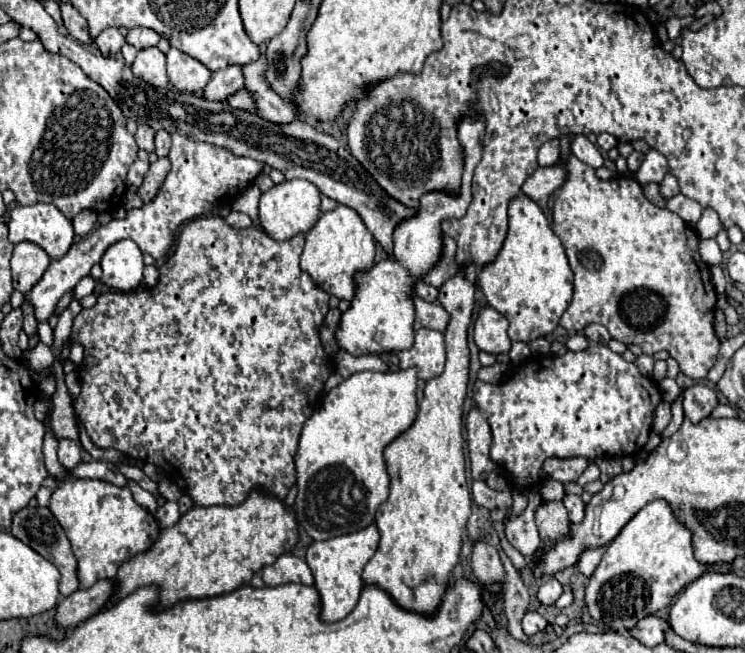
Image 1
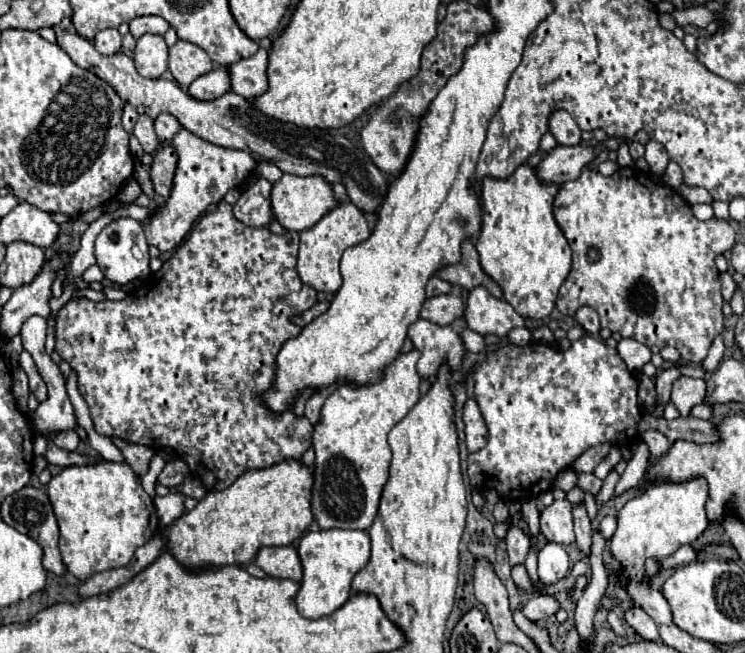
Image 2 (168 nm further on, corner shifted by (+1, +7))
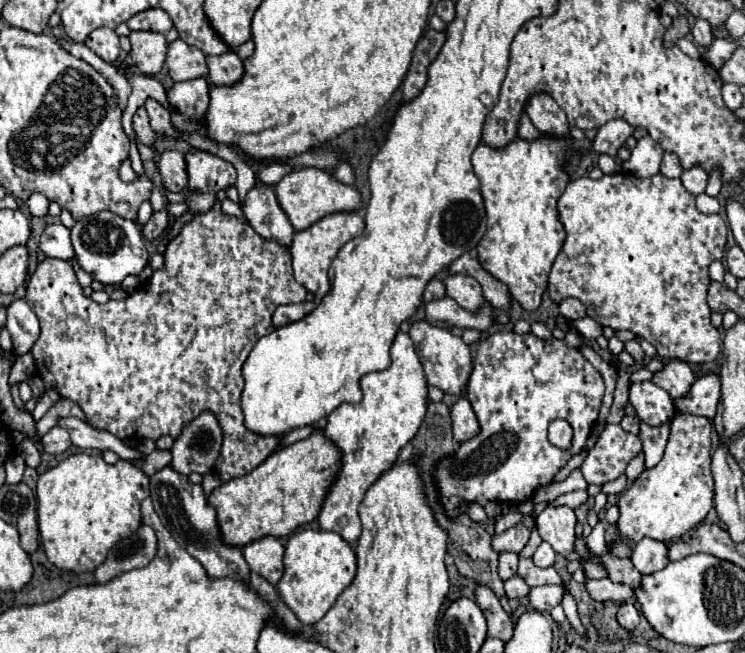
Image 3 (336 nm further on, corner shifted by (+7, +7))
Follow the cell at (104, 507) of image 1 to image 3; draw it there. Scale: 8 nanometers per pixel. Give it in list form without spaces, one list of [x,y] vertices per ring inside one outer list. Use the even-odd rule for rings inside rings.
[[[74,454],[62,460],[56,468],[46,470],[38,478],[36,486],[38,494],[38,526],[44,552],[48,560],[60,570],[72,572],[92,572],[96,566],[104,562],[112,546],[120,542],[120,538],[130,538],[142,524],[140,502],[150,494],[148,478],[140,472],[132,462],[118,460],[116,464],[106,464],[100,456],[90,454]]]

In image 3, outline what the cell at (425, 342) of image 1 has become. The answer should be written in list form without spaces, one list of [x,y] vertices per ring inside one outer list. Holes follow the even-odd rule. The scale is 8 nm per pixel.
[[[412,320],[408,334],[414,340],[416,350],[422,358],[422,368],[424,368],[426,382],[430,386],[438,386],[440,390],[444,390],[448,394],[460,394],[460,390],[466,386],[468,376],[472,372],[470,348],[462,342],[462,338],[454,336],[450,330],[430,326],[430,324],[426,324],[426,320]]]

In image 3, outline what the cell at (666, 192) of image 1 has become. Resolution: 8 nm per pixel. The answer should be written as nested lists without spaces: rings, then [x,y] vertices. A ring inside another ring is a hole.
[[[666,152],[666,154],[664,154],[664,160],[662,160],[662,166],[660,166],[660,172],[662,172],[666,178],[680,178],[682,166],[680,166],[678,156]]]

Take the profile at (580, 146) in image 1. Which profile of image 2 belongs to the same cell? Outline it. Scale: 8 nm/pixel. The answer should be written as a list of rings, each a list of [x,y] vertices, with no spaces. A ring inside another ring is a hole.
[[[554,110],[550,114],[548,130],[552,132],[558,144],[566,144],[566,146],[580,144],[580,128],[566,110]]]

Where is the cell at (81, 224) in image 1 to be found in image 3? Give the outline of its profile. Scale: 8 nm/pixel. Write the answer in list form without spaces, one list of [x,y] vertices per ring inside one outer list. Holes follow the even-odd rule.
[[[32,194],[28,198],[28,206],[30,206],[30,214],[36,218],[44,218],[48,214],[48,200],[42,194]]]

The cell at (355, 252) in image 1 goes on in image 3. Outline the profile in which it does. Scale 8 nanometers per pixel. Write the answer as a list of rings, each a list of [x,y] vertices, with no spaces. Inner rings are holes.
[[[336,212],[328,214],[322,220],[314,222],[310,228],[296,232],[290,244],[290,254],[292,254],[292,268],[294,268],[294,278],[300,282],[308,292],[312,292],[318,300],[328,294],[330,290],[330,280],[328,280],[328,268],[332,260],[336,258],[338,250],[352,238],[360,236],[364,232],[364,220],[356,212]]]

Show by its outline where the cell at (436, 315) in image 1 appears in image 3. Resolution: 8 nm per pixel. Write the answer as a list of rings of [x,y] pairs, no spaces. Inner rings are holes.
[[[444,296],[436,302],[424,304],[424,320],[438,328],[476,328],[476,330],[488,330],[492,326],[490,318],[490,304],[484,306],[478,314],[470,314],[464,308],[460,308],[452,298]]]

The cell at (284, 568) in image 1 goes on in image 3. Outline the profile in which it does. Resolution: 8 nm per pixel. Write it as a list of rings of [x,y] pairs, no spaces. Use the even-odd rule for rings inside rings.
[[[268,536],[250,542],[244,546],[244,558],[250,570],[264,576],[272,586],[276,586],[284,574],[284,546],[278,538]]]

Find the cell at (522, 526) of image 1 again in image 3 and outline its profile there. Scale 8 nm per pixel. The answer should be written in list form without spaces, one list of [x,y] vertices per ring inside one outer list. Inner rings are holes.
[[[504,552],[500,554],[500,564],[498,564],[498,574],[502,580],[508,580],[516,574],[518,570],[518,554],[512,552]]]

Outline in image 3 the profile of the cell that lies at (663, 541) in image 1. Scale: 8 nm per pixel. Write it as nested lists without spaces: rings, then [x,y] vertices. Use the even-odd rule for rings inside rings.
[[[680,414],[680,416],[672,418],[670,438],[668,438],[662,460],[654,468],[644,470],[634,480],[634,484],[626,492],[620,494],[620,500],[618,500],[620,520],[616,522],[616,528],[622,538],[640,542],[646,536],[646,538],[654,538],[660,542],[674,542],[704,522],[706,514],[712,508],[712,496],[714,496],[714,492],[712,492],[714,482],[712,482],[712,474],[710,474],[710,450],[712,450],[710,432],[712,432],[712,426],[710,426],[708,418],[700,418],[700,416],[692,416],[692,414]]]

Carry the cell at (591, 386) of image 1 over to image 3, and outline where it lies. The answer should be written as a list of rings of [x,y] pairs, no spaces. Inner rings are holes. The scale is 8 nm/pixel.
[[[496,332],[480,342],[478,354],[474,358],[474,370],[468,380],[468,400],[474,408],[476,418],[480,420],[480,434],[472,440],[460,444],[458,452],[452,456],[452,462],[446,458],[440,460],[436,468],[436,484],[440,488],[440,500],[448,512],[448,516],[456,516],[462,504],[478,502],[486,506],[486,502],[524,502],[530,500],[532,494],[552,482],[554,474],[566,466],[566,462],[578,454],[598,418],[598,410],[604,396],[604,380],[600,372],[574,348],[568,348],[564,340],[540,340],[532,334],[518,336],[514,332]],[[562,418],[574,430],[574,440],[568,450],[556,448],[548,442],[548,426],[552,420]]]

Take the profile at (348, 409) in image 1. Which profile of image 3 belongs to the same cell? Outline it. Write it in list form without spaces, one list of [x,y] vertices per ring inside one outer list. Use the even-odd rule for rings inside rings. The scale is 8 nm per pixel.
[[[398,332],[390,348],[392,364],[384,372],[366,374],[362,378],[362,400],[356,404],[340,404],[326,420],[324,434],[340,448],[340,470],[332,480],[326,498],[322,502],[318,524],[324,530],[338,532],[346,542],[356,542],[362,530],[358,506],[364,500],[366,490],[376,478],[388,470],[404,448],[418,432],[426,414],[426,380],[414,350],[414,342],[408,334]]]

